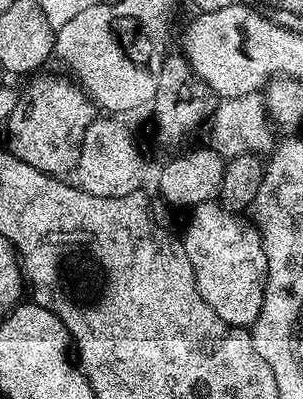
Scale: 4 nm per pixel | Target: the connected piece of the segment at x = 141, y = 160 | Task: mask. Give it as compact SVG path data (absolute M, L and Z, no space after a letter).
M99 116L86 130L75 174L79 176L77 182L80 189L89 191L91 195L123 198L148 189L149 180L153 182L159 177L160 165L151 164L132 130L121 122L123 121L113 116Z

